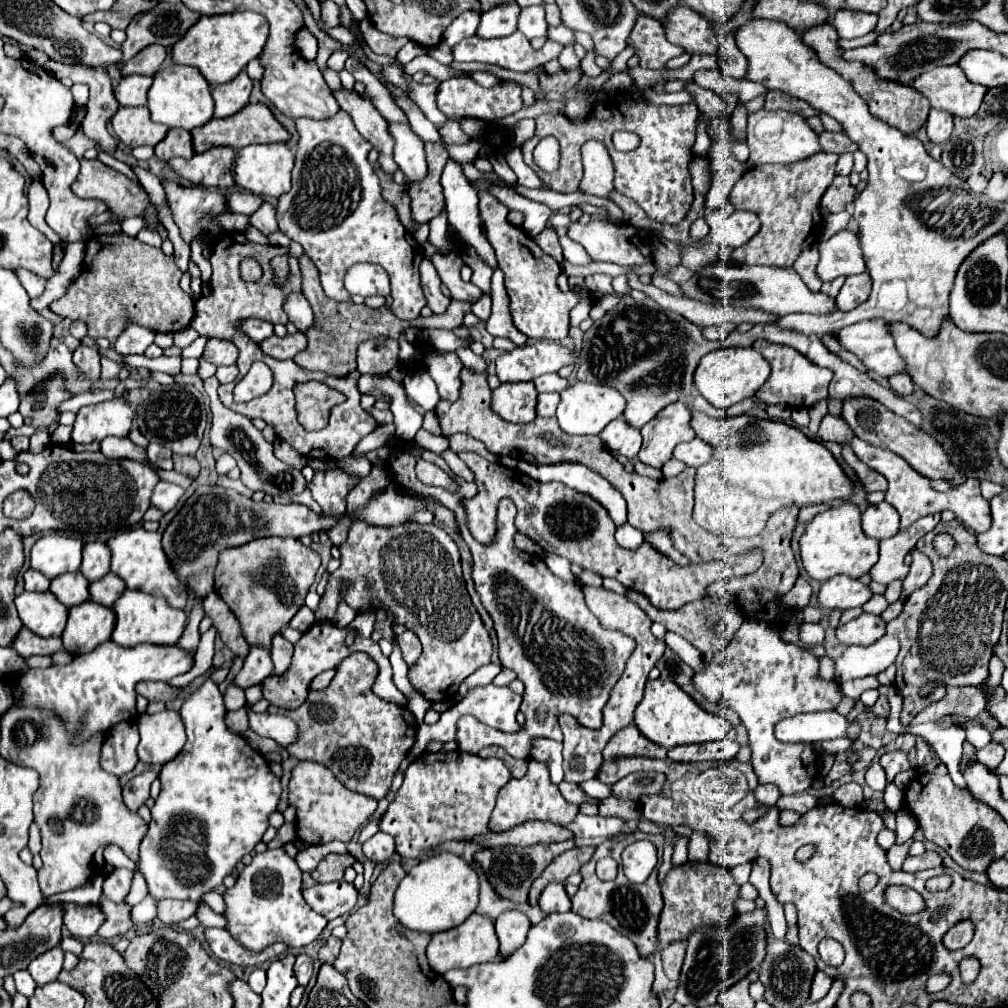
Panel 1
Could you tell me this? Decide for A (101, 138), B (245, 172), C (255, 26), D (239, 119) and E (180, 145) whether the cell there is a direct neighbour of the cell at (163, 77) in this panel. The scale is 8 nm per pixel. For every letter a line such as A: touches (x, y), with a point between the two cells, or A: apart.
A: apart
B: apart
C: touches (197, 70)
D: touches (202, 124)
E: touches (180, 128)

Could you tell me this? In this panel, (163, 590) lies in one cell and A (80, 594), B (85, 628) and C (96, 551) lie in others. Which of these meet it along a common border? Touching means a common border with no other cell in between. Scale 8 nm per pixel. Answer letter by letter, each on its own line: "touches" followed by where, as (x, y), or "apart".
A: apart
B: apart
C: touches (110, 555)

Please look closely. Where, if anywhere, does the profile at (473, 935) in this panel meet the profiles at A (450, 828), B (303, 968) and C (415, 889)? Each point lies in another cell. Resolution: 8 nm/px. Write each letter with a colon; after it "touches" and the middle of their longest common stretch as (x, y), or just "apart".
A: apart
B: apart
C: touches (454, 926)

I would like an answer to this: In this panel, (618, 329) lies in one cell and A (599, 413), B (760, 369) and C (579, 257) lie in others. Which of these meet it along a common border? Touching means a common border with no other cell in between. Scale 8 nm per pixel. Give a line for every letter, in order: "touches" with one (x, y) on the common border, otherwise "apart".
A: touches (609, 386)
B: touches (698, 364)
C: apart

